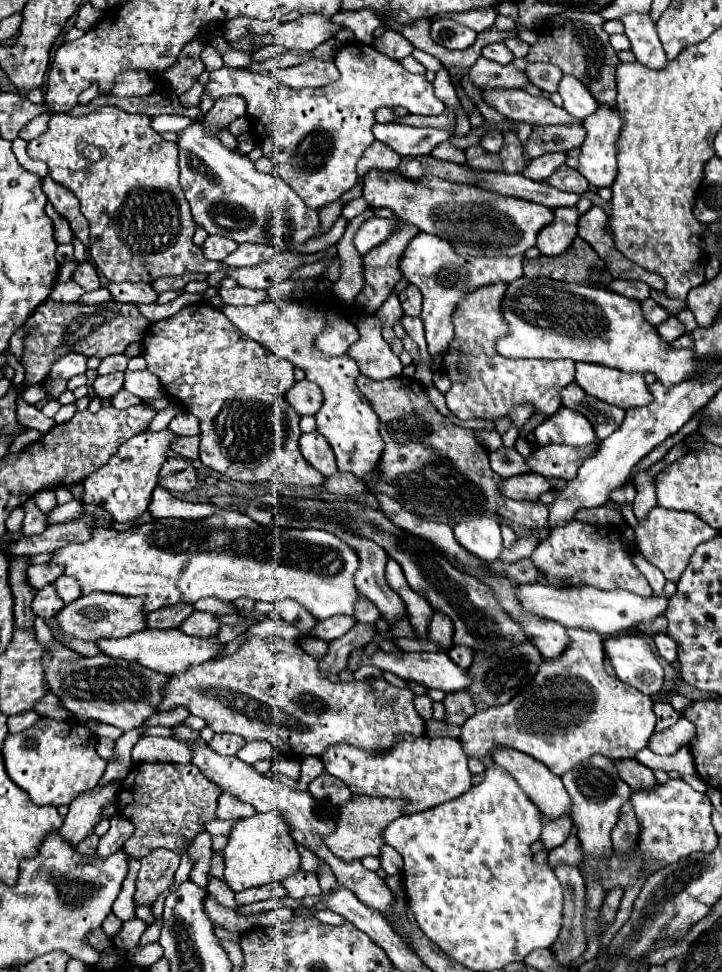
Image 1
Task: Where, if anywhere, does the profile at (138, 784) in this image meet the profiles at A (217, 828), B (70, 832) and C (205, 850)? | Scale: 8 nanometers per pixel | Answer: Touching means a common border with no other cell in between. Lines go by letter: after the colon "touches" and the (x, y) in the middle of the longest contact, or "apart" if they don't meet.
A: touches (208, 821)
B: touches (117, 795)
C: touches (193, 839)

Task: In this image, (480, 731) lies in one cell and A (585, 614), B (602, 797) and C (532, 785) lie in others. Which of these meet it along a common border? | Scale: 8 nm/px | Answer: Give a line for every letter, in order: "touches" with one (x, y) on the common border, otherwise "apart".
A: touches (587, 629)
B: touches (587, 759)
C: touches (527, 754)

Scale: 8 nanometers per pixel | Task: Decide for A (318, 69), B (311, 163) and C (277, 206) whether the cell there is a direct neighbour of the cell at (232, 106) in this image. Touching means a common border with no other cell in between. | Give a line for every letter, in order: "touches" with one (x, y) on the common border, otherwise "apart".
A: apart
B: touches (235, 92)
C: touches (207, 127)

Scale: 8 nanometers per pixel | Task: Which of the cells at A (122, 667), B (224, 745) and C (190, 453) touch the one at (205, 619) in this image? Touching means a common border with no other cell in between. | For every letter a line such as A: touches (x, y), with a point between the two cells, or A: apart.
A: apart
B: apart
C: apart

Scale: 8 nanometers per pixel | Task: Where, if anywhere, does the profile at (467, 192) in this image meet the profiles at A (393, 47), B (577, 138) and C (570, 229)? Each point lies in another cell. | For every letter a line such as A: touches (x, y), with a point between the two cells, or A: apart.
A: apart
B: apart
C: touches (545, 226)

